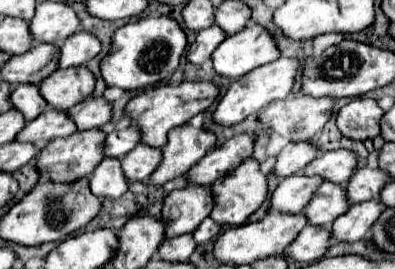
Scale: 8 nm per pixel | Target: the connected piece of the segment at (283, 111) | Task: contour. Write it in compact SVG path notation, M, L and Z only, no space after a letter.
M299 96L293 100L271 102L265 110L261 110L257 120L291 142L303 142L327 124L333 104L335 102L331 98Z

